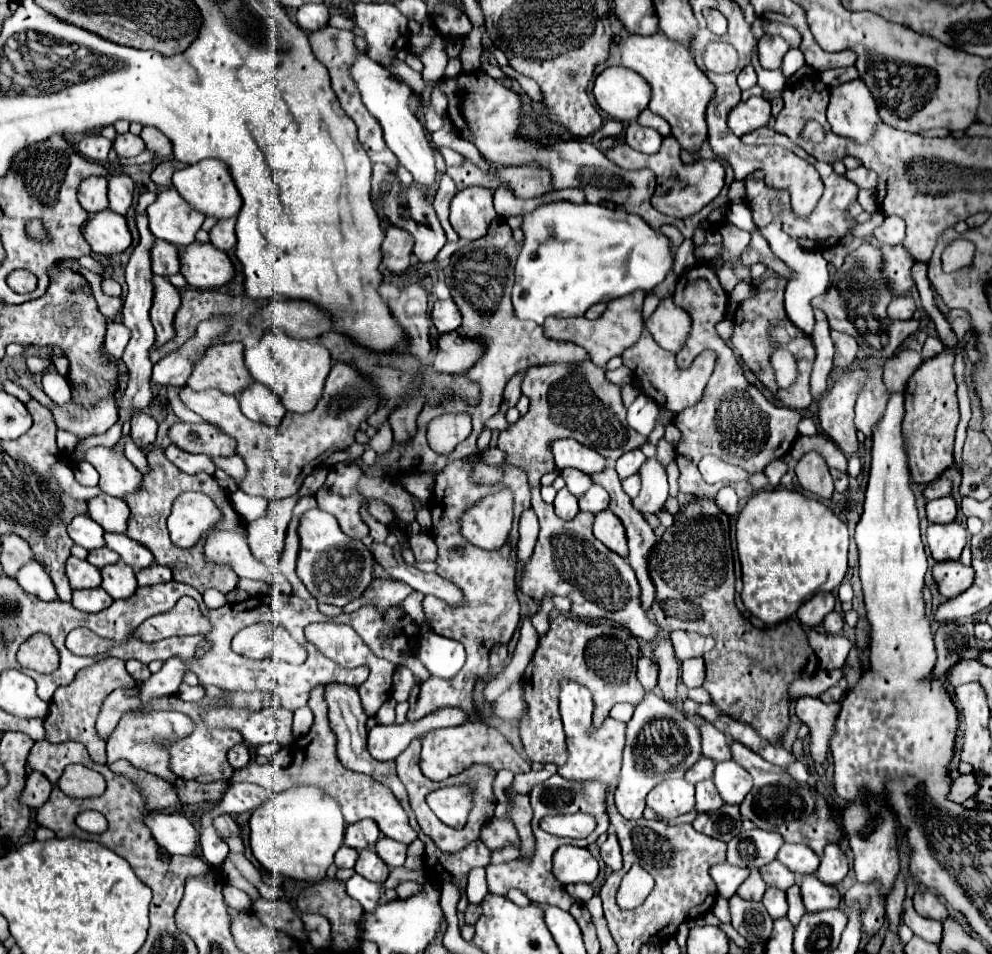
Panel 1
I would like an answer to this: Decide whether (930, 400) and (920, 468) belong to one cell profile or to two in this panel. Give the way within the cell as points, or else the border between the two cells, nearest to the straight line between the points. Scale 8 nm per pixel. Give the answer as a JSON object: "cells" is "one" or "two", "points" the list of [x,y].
{"cells":"one","points":[[918,451]]}

